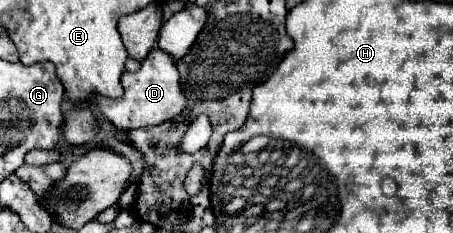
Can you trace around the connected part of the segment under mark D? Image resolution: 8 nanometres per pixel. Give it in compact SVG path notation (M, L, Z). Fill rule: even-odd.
M161 49L149 51L149 55L143 59L141 67L135 73L125 73L121 77L121 85L125 89L125 95L121 99L97 97L99 109L121 131L159 125L163 121L179 117L187 107L187 97L181 91L181 77L175 67L175 59Z

